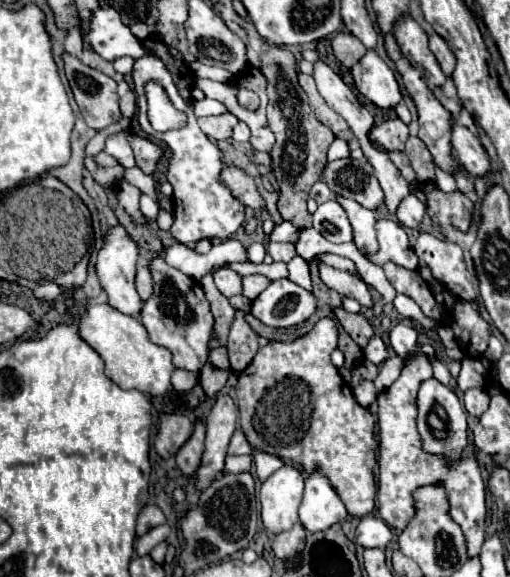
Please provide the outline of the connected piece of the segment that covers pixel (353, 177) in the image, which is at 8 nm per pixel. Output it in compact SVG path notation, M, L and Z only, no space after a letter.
M341 158L329 162L323 172L323 178L333 194L353 198L369 210L377 210L383 204L383 190L373 174L371 164L365 158Z

